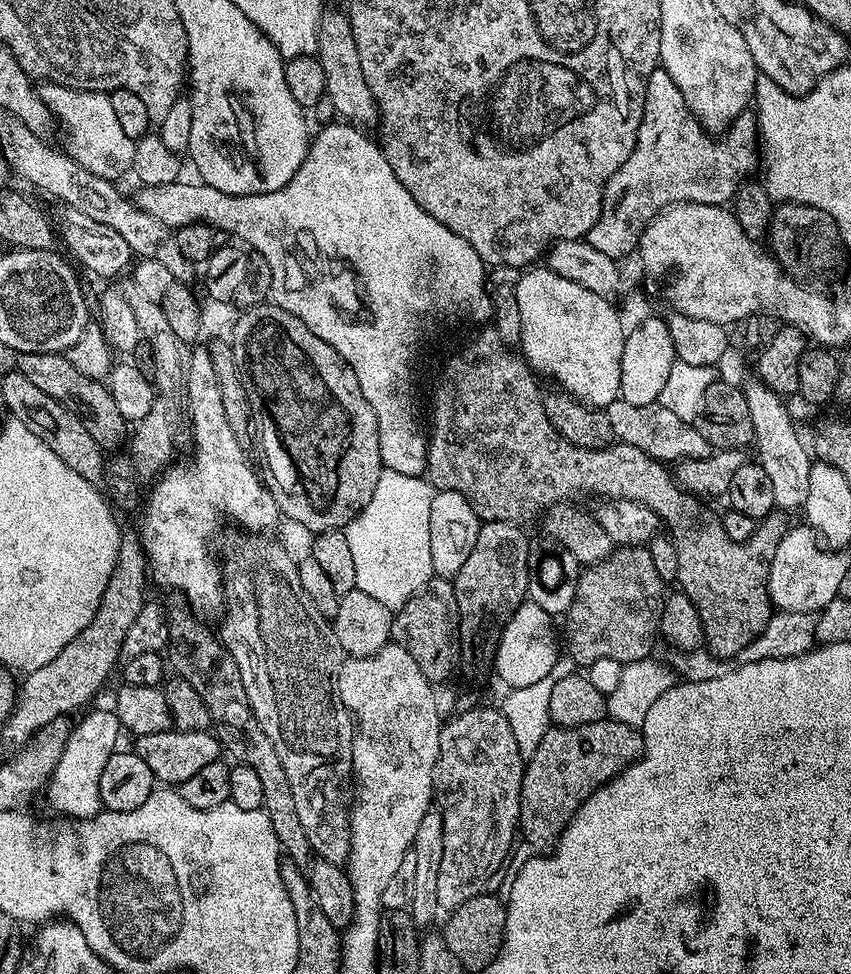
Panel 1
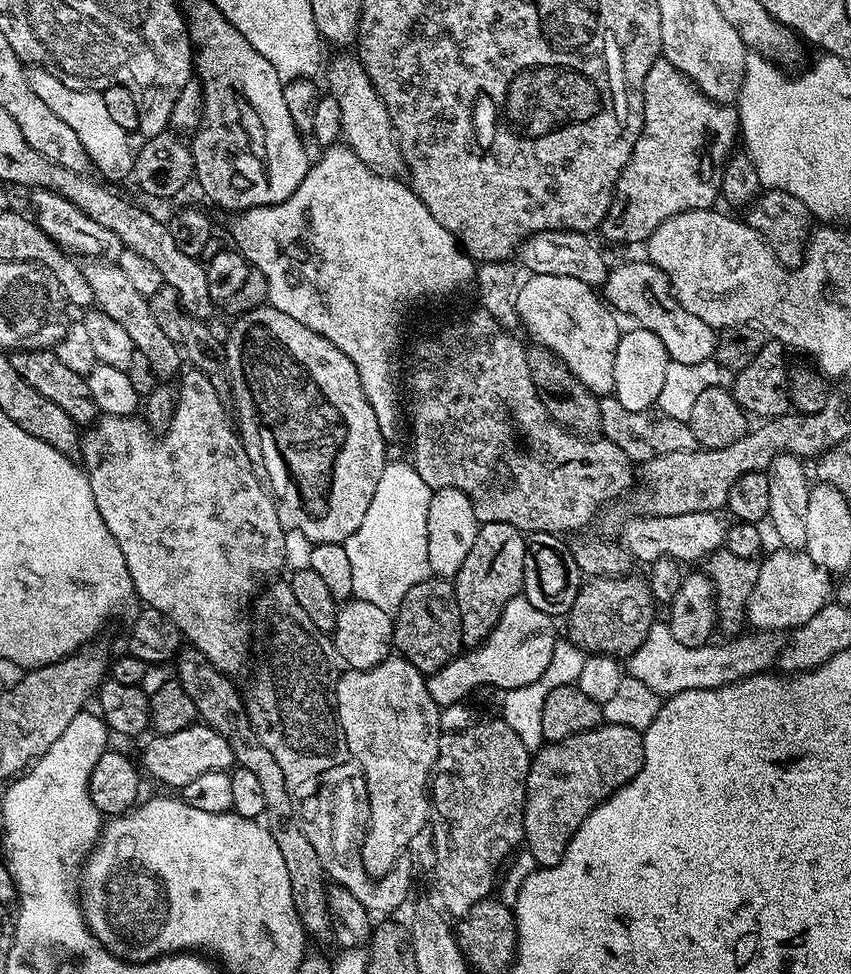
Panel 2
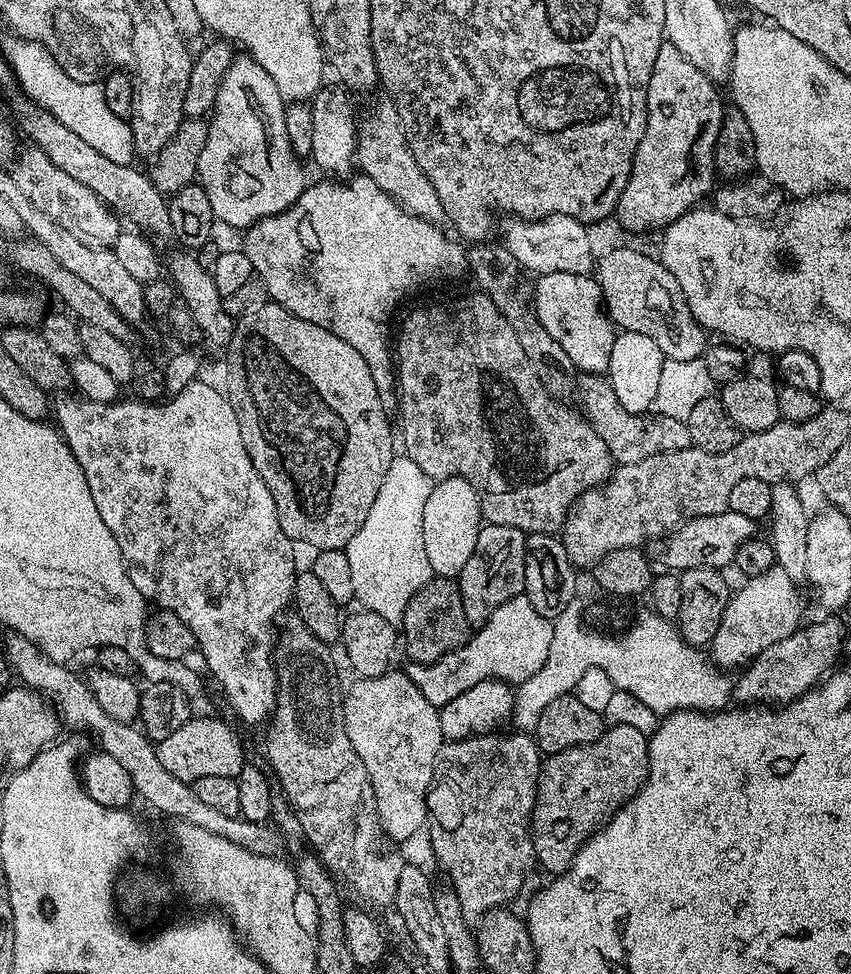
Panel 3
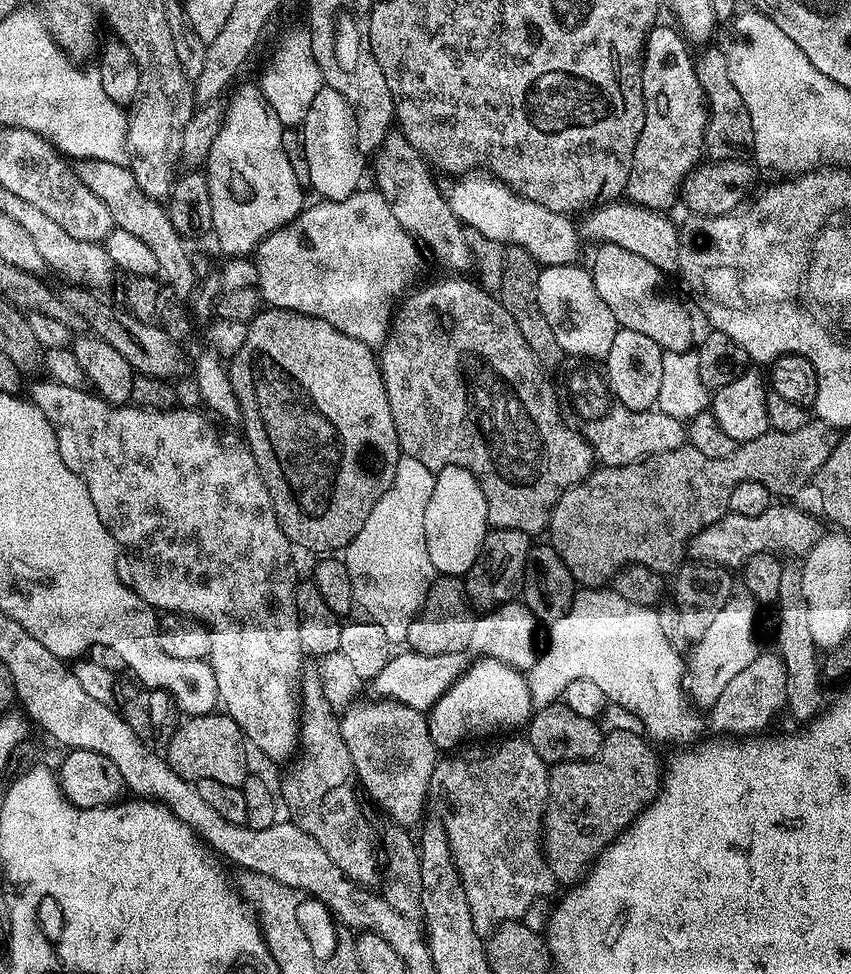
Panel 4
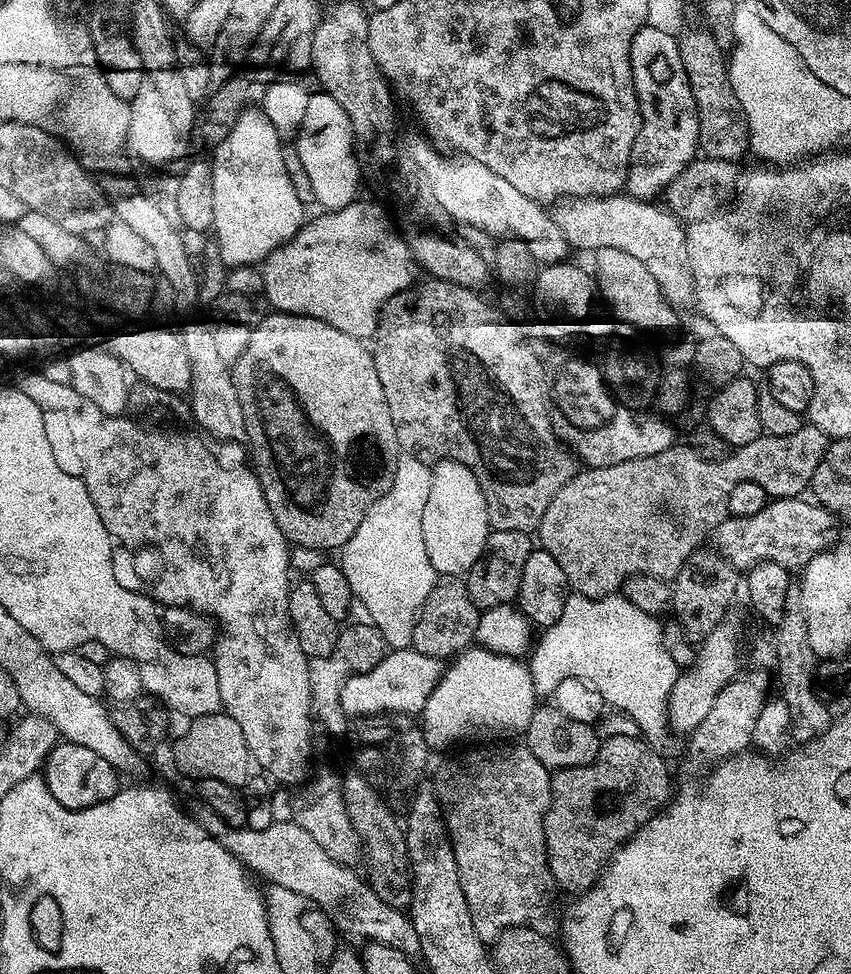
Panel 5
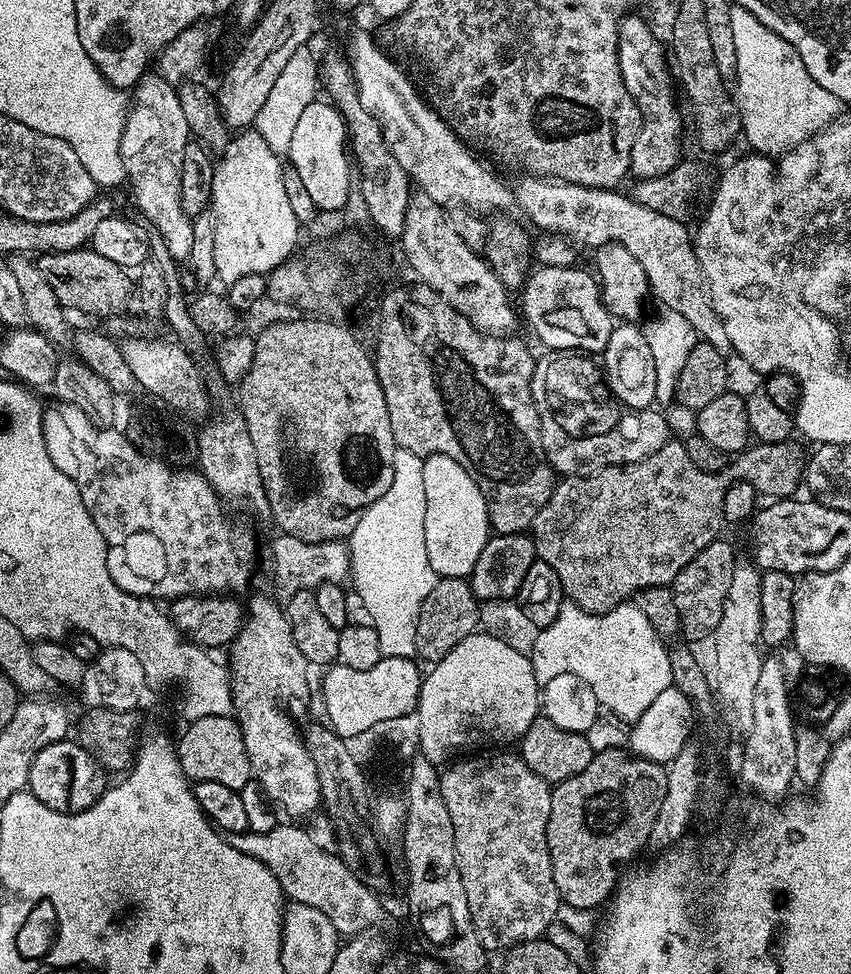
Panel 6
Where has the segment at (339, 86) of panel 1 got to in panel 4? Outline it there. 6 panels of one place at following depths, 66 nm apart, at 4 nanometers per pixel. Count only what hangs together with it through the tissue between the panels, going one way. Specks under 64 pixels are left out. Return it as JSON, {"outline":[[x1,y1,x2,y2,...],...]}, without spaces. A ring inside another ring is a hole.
{"outline":[[398,130,388,133,382,149,374,160,374,184,390,206,391,214,398,224,425,246,430,246,435,258,452,270,468,270,472,255,469,252,468,237,463,224,453,213,451,201,438,188,427,161,414,150,404,134]]}

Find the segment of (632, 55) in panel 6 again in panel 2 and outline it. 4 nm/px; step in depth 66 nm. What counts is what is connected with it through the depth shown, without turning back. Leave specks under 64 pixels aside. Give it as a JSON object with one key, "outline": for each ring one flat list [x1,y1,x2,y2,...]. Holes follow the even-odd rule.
{"outline":[[663,58,656,60,654,66,650,66,650,74,646,74,646,82,644,83,644,128,640,132,638,142,632,151,630,162,622,170,622,174,616,183,616,192,612,195,610,202,610,210,606,214,602,225,602,233,608,240,613,240,616,244,640,244,643,245,654,234,654,230,658,226,662,226,662,222,666,222,666,218,670,218,674,214,682,214,683,212,692,212,695,208,711,209,712,204,718,200,720,192,720,177,725,166,728,165,730,157,733,155,732,147,738,144,738,112,735,107,727,104,717,104,706,94,700,92,700,87,694,83,689,76,682,74,682,70,678,70,674,65]]}

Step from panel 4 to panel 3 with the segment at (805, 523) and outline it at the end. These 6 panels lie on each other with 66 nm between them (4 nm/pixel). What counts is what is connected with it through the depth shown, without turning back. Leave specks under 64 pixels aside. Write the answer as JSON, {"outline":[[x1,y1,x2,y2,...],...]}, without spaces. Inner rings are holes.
{"outline":[[726,511,722,514,699,516,693,520,685,520,679,528,675,528,670,536,651,545,650,556,653,561,665,564,664,568,677,573,694,570,698,566,707,568,727,569,735,561,738,546,742,542,753,539,757,535,757,521,745,518,742,514]]}

